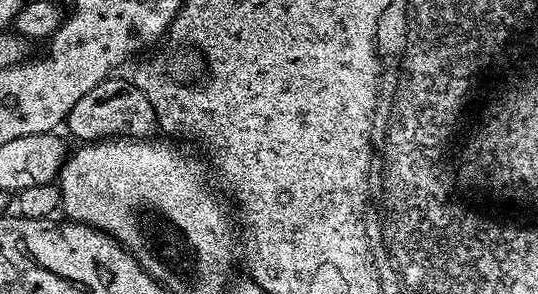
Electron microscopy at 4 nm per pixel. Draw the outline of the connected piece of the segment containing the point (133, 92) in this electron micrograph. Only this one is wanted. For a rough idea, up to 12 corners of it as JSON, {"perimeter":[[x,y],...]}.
{"perimeter":[[113,75],[70,107],[77,142],[148,139],[154,107]]}

